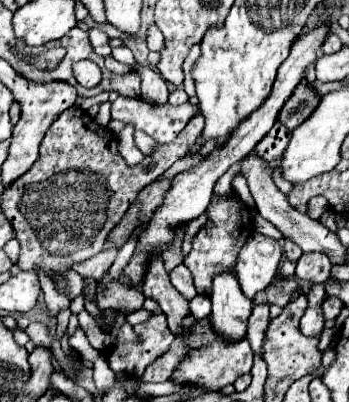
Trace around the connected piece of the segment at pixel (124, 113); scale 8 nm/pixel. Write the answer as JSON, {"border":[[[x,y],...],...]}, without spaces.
{"border":[[[118,96],[112,102],[112,120],[120,120],[124,124],[132,124],[136,130],[146,132],[156,142],[172,142],[188,124],[188,120],[198,112],[190,102],[172,106],[152,106],[142,102],[140,98],[124,98]]]}

